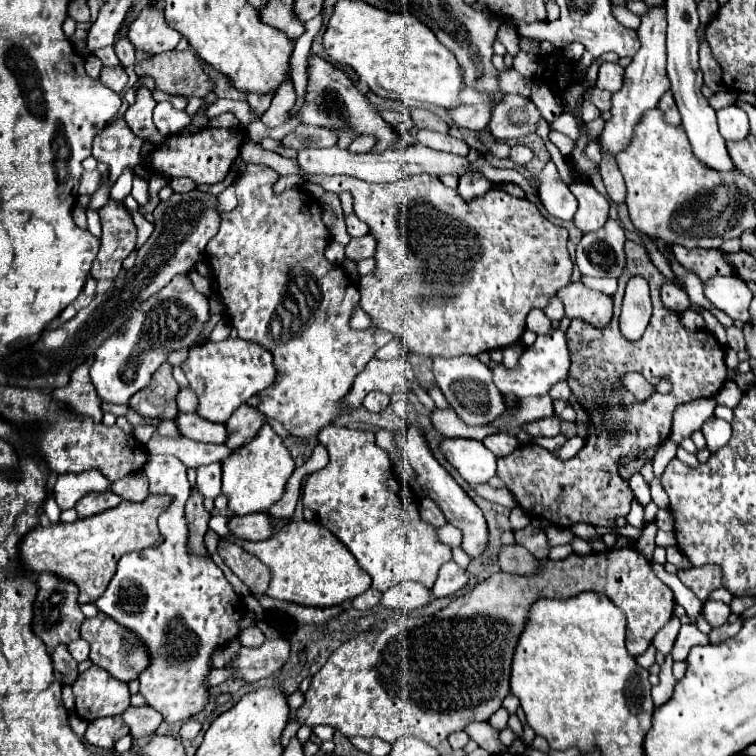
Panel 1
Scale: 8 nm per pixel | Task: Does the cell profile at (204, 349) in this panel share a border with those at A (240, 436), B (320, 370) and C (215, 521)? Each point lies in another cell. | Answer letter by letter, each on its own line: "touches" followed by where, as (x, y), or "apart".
A: touches (234, 411)
B: touches (271, 357)
C: apart

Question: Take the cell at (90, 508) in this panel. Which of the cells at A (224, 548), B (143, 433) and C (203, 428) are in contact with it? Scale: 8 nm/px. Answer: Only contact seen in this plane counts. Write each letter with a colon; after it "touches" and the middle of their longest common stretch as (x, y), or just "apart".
A: apart
B: apart
C: apart

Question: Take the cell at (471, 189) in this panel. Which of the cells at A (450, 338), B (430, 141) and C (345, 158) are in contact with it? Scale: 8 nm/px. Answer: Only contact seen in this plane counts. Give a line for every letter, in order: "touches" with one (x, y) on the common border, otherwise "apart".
A: touches (472, 197)
B: apart
C: touches (466, 173)

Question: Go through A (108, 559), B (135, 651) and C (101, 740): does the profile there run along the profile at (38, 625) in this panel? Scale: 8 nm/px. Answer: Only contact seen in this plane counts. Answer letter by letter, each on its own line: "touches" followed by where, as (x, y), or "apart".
A: touches (63, 579)
B: touches (80, 626)
C: apart

